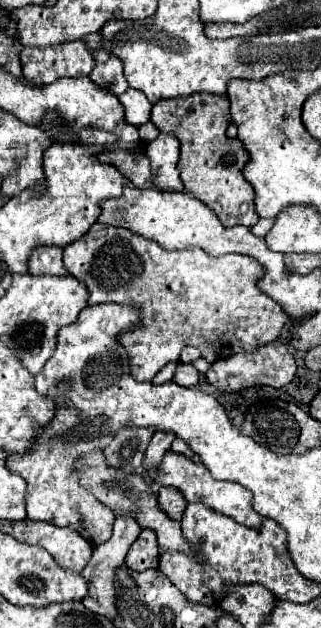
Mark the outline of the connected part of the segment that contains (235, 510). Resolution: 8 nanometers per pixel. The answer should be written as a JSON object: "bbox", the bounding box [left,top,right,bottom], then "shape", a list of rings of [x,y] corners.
{"bbox":[152,451,262,527],"shape":[[[168,451],[164,453],[162,461],[158,463],[156,471],[152,469],[152,481],[156,485],[166,485],[166,487],[176,487],[184,493],[186,501],[198,501],[198,503],[204,503],[208,505],[210,509],[216,509],[218,513],[222,515],[228,515],[232,517],[234,521],[238,521],[240,525],[248,525],[248,527],[260,527],[262,525],[262,519],[250,505],[252,501],[252,493],[238,485],[238,483],[232,483],[232,481],[218,481],[210,475],[210,471],[200,463],[200,461],[194,461],[194,459],[188,459],[184,455],[178,455],[174,451]]]}

